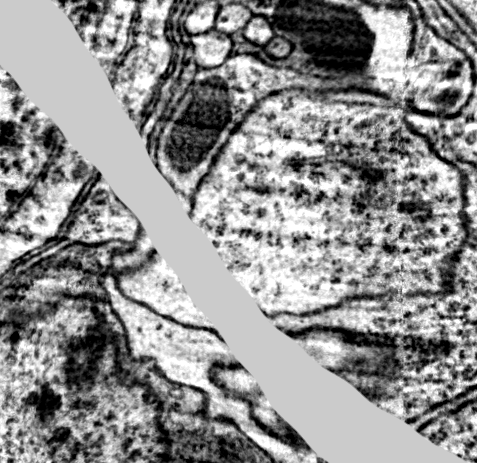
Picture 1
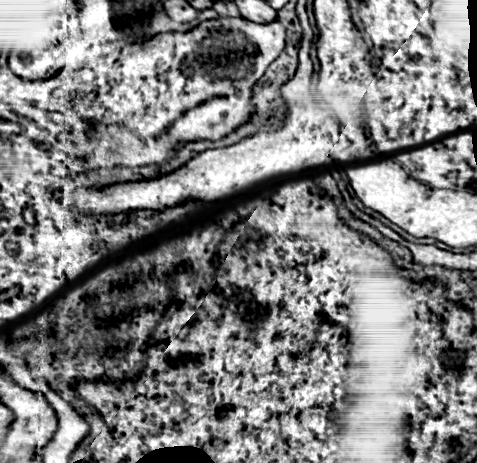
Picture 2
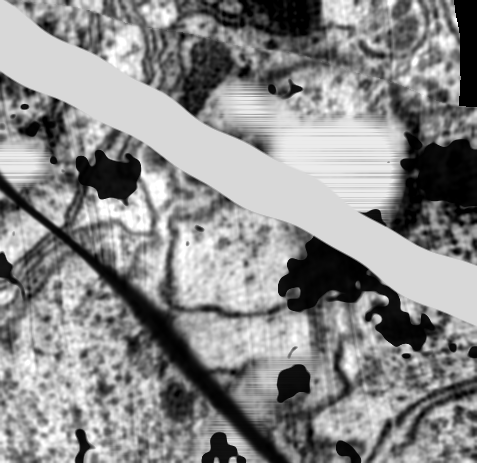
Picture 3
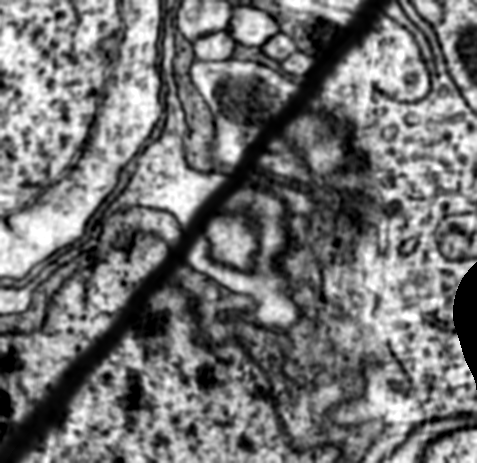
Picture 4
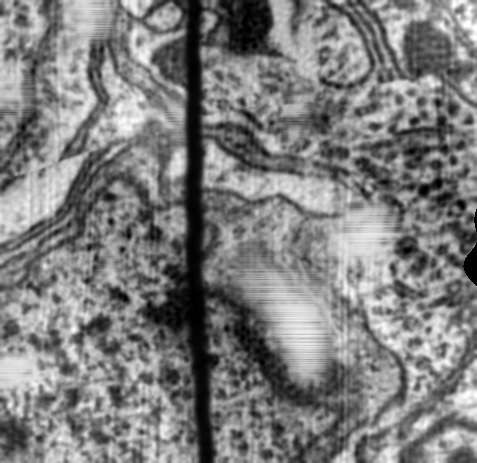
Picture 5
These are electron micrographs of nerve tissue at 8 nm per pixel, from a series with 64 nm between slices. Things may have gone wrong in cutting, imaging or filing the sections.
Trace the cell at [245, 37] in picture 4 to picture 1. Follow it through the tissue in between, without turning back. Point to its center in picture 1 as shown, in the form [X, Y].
[231, 19]

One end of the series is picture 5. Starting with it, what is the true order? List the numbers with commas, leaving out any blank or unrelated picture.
5, 2, 4, 3, 1

